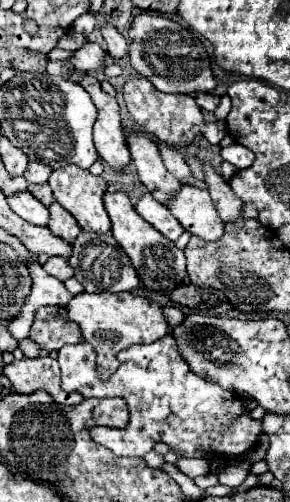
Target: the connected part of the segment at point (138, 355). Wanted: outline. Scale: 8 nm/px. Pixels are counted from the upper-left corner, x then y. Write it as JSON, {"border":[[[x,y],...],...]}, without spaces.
{"border":[[[170,335],[154,341],[152,345],[136,345],[118,353],[118,369],[106,381],[102,381],[96,373],[96,353],[88,343],[64,345],[58,351],[58,363],[62,369],[62,389],[64,391],[80,391],[84,397],[122,397],[130,409],[130,421],[124,429],[112,427],[94,427],[92,439],[104,447],[108,447],[118,457],[144,457],[154,449],[154,441],[164,441],[172,449],[182,451],[186,457],[202,457],[206,451],[214,451],[216,457],[227,458],[230,455],[242,455],[256,447],[256,437],[262,433],[260,421],[254,421],[244,407],[244,401],[230,391],[224,391],[220,385],[212,381],[204,381],[194,375],[184,359],[180,359],[178,347]]]}

